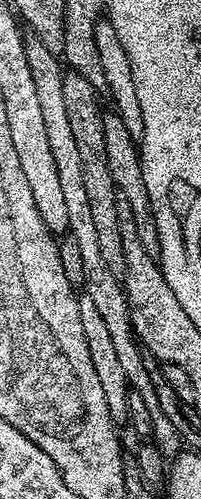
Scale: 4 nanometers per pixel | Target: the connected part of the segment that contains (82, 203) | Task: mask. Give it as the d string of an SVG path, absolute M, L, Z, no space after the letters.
M27 34L24 35L23 41L25 42L25 59L28 60L29 70L33 74L33 83L35 83L37 90L37 99L41 105L41 115L43 115L45 130L49 137L49 147L51 147L53 154L53 163L57 165L57 175L59 175L63 187L63 197L67 203L67 217L69 217L67 232L77 240L78 249L81 250L82 265L84 266L82 291L89 298L93 298L97 310L107 323L113 347L115 347L117 358L121 362L121 370L125 370L128 385L134 392L141 394L142 400L145 401L145 410L149 410L149 418L151 419L150 439L162 456L174 458L181 451L181 441L177 429L173 427L173 422L169 422L169 418L165 418L161 406L157 403L157 394L151 381L152 376L149 374L149 370L145 370L145 364L141 362L143 350L137 341L134 329L131 327L131 315L127 309L127 295L123 292L120 277L115 276L113 270L109 270L109 266L105 266L97 243L97 229L93 223L93 213L89 207L89 198L85 194L85 185L83 185L81 175L81 157L79 157L77 145L75 145L71 132L69 117L65 111L64 94L61 87L65 75L64 65L56 53L46 49L41 38Z

